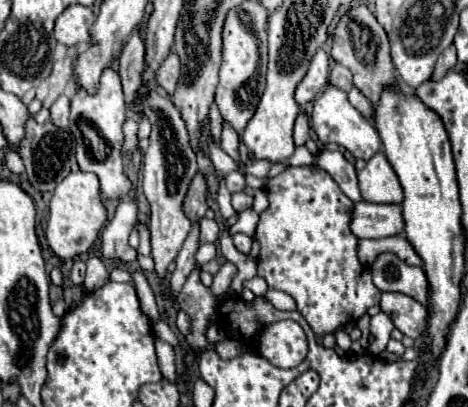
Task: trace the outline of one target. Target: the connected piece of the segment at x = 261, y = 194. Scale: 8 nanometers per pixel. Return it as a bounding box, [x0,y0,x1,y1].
[244,186,269,214]

